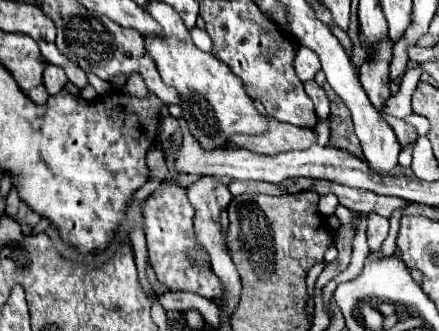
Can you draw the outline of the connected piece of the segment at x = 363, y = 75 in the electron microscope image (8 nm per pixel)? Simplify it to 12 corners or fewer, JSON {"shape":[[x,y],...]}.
{"shape":[[390,49],[360,67],[360,83],[378,111],[390,97]]}

